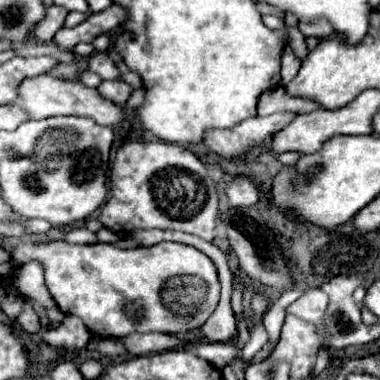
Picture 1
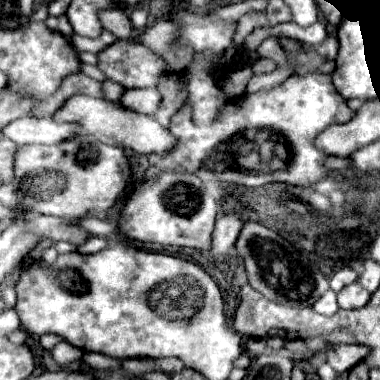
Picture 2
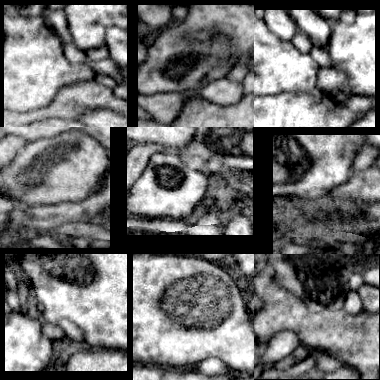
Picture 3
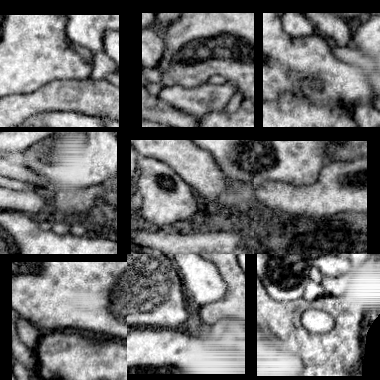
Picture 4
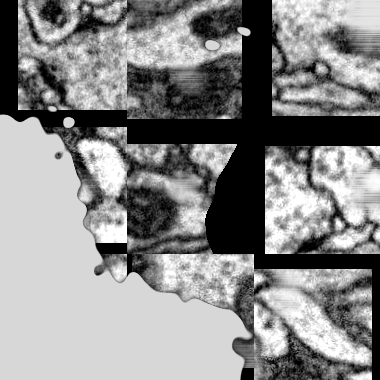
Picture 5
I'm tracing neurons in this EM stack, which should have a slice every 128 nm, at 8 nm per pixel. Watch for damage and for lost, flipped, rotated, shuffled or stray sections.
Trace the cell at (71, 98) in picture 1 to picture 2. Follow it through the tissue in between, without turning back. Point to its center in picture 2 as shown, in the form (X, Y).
(113, 124)

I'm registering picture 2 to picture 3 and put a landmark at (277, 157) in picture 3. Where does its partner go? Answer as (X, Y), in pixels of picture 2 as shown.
(273, 150)

